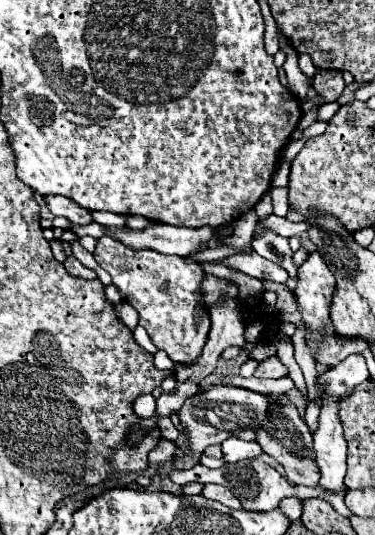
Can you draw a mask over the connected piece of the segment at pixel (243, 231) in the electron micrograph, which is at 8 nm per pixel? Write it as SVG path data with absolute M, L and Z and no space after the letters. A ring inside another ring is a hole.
M248 211L244 217L240 217L234 223L234 233L226 241L222 241L222 245L234 247L240 253L252 253L252 245L250 243L252 243L252 235L254 235L256 223L258 223L256 213L254 211Z

